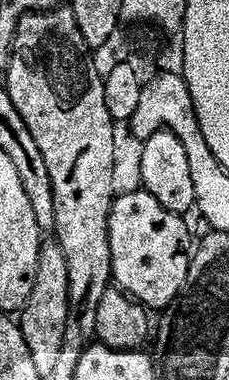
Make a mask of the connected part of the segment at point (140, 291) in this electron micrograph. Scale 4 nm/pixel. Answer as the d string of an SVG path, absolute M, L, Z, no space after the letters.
M146 191L116 196L115 202L111 205L109 247L114 284L148 310L166 310L167 306L179 296L184 283L187 282L193 256L193 241L191 245L191 229L183 221L186 220L180 214L171 213L165 207L161 207L161 203L157 203L157 199L153 199L153 195Z

